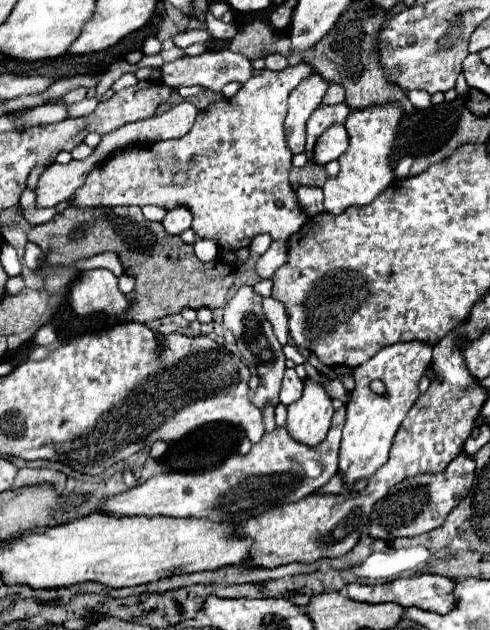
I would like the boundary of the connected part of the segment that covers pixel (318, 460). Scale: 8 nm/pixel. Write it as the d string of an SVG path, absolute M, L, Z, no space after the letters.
M345 406L335 410L333 414L333 426L327 434L327 438L317 446L305 446L295 442L285 428L275 428L275 432L265 434L261 442L253 444L251 452L241 456L229 456L221 466L213 470L200 472L168 471L155 474L149 480L145 480L139 486L129 488L123 494L109 496L101 504L97 504L97 510L115 518L127 518L127 516L167 516L167 518L207 518L213 522L229 522L239 524L241 520L247 520L249 516L257 516L269 508L283 506L289 502L297 502L323 484L327 484L337 474L337 456L339 456L339 444L341 444L341 428L345 424Z

